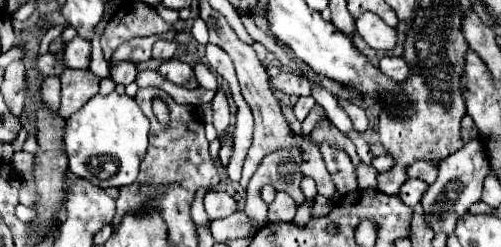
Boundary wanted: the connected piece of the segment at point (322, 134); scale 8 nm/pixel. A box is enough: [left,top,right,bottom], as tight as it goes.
[311,118,361,167]

